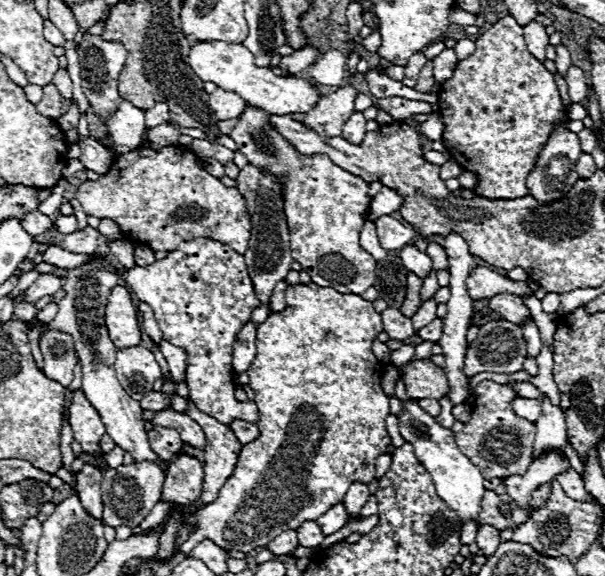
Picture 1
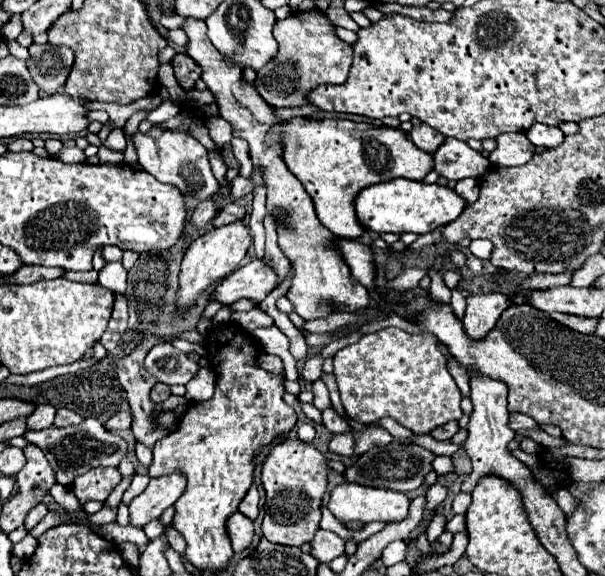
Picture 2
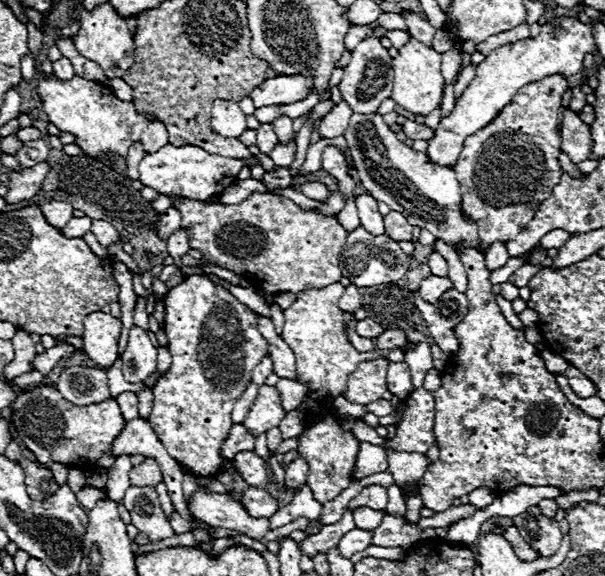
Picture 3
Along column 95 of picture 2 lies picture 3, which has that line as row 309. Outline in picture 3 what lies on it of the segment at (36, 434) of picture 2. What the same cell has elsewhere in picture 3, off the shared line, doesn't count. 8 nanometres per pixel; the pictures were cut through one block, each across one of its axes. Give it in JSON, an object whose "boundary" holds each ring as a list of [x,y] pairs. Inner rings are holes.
{"boundary":[[[452,288],[444,292],[434,304],[416,298],[416,308],[422,312],[422,318],[440,350],[444,350],[446,354],[456,354],[460,348],[460,342],[456,338],[456,326],[468,314],[466,296]]]}

